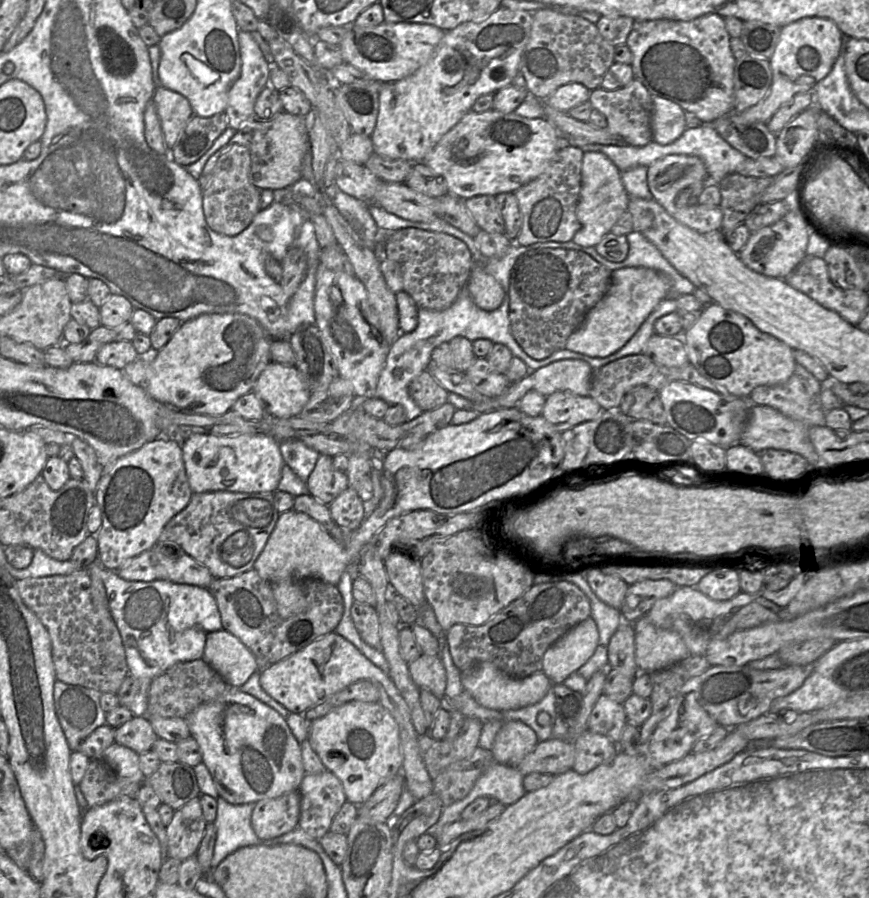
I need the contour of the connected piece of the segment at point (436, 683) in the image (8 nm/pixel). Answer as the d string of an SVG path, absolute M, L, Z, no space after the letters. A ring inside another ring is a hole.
M422 653L408 664L409 675L419 689L430 691L437 698L444 696L446 671L439 655Z

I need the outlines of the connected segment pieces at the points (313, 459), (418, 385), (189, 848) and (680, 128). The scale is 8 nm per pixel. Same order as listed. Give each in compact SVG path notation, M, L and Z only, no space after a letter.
M300 439L280 441L280 452L285 465L304 482L315 468L320 454L307 447Z
M427 370L410 382L408 391L423 412L434 410L447 403L448 391Z
M199 797L175 810L172 821L166 826L166 857L184 861L196 855L206 825Z
M653 96L653 141L661 145L670 144L678 139L686 129L684 109L669 99Z

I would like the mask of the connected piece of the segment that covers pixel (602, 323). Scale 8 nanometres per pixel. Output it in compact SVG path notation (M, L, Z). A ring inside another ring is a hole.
M626 267L613 270L606 294L568 337L565 349L595 358L617 352L632 338L659 303L666 299L669 290L668 278L653 269Z

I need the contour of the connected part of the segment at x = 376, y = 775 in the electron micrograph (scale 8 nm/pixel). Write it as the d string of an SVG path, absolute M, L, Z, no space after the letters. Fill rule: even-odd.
M350 701L333 709L308 723L307 740L325 768L340 780L346 800L354 805L363 804L378 787L402 770L397 723L379 702Z

